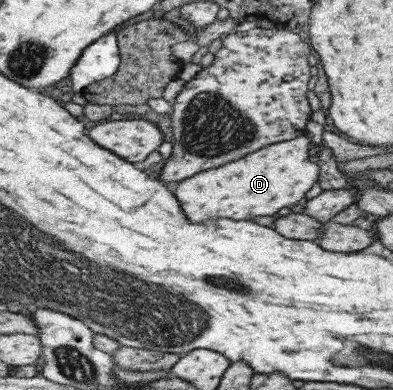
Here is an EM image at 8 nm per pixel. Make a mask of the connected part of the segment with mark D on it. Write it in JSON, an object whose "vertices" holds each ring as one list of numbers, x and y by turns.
{"vertices":[[307,136,272,143,262,151,254,151,254,155,246,155,246,159,185,179,178,184,175,195,186,216,194,219,194,223,222,217,249,221,254,217,272,216,284,207,302,203,305,193,317,181,320,164,308,159,308,145]]}

